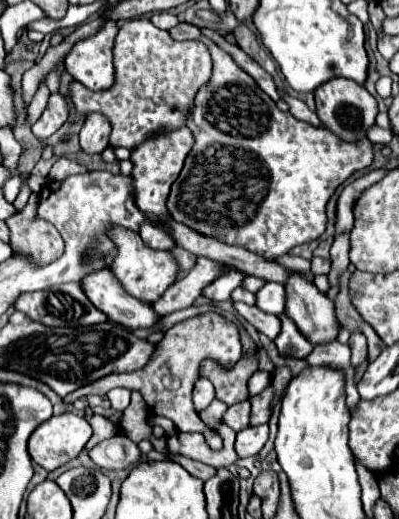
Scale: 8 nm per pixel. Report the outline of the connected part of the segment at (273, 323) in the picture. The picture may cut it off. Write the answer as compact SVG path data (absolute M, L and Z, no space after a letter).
M235 303L235 309L237 313L247 319L259 333L265 333L271 341L281 333L281 321L279 317L273 317L257 307L251 307L251 305L245 305L245 303Z

